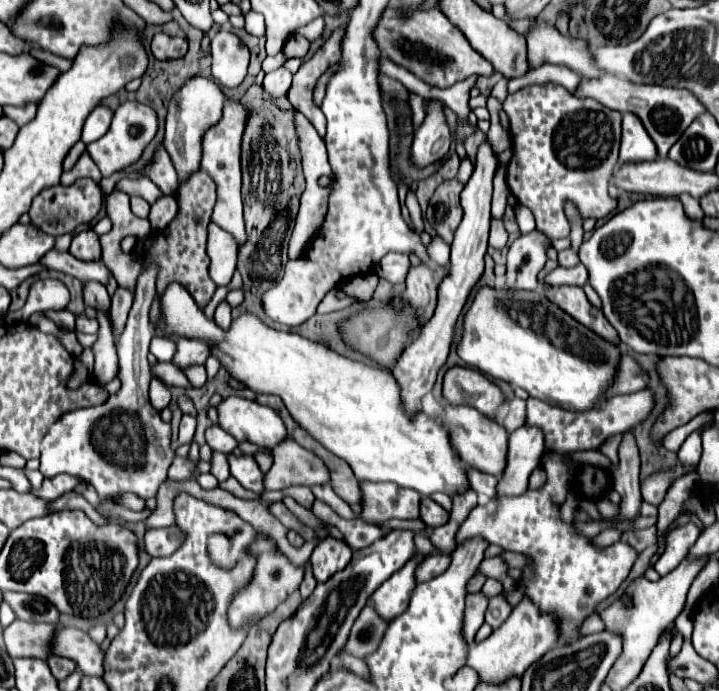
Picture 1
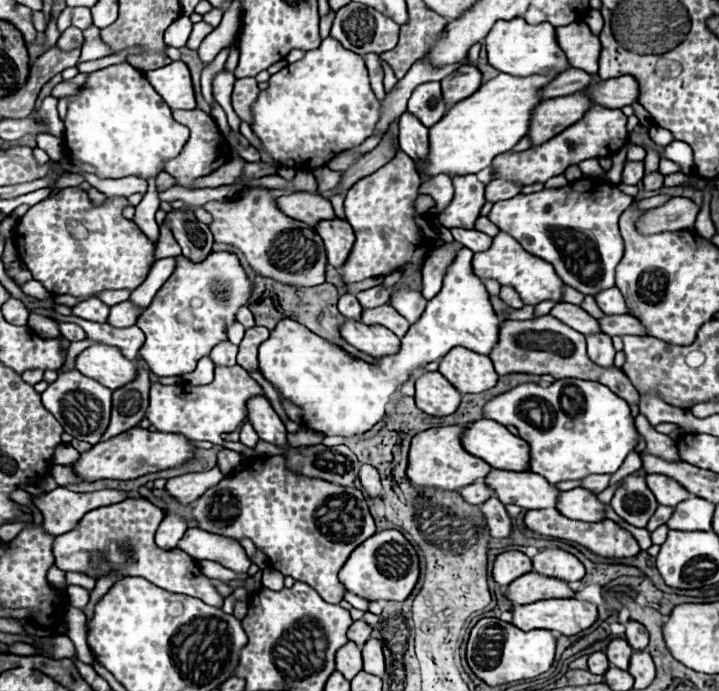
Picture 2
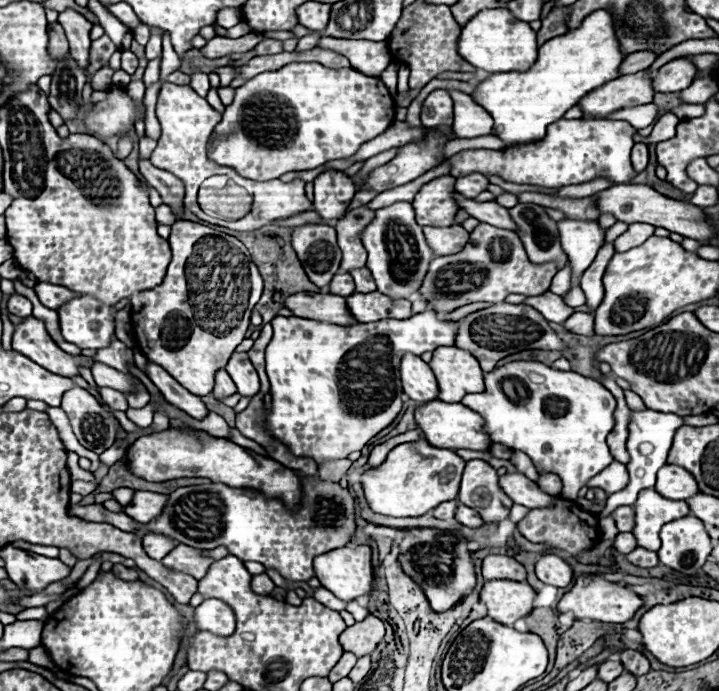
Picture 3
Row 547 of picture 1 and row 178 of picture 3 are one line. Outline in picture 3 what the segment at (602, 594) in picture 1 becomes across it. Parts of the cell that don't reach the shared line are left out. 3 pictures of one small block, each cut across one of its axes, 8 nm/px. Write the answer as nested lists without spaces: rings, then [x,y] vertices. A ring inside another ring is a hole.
[[[560,120],[548,126],[540,142],[504,148],[504,150],[462,150],[450,156],[450,174],[454,178],[480,172],[492,174],[512,184],[536,184],[546,188],[560,188],[570,184],[584,184],[594,178],[610,178],[614,184],[624,184],[636,176],[630,164],[630,150],[634,146],[632,134],[636,130],[624,120]]]

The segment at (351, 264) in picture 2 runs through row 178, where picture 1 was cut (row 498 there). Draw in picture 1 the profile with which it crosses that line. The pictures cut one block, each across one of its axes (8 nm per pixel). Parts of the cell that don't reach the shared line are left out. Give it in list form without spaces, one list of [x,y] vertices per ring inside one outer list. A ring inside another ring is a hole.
[[[360,482],[360,492],[362,512],[358,516],[368,524],[382,526],[382,522],[392,518],[418,518],[418,506],[422,496],[412,488],[400,488],[396,484]]]

